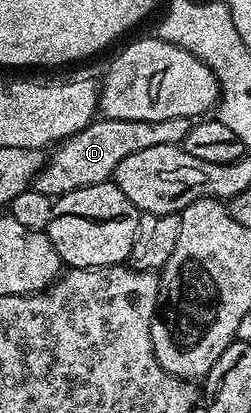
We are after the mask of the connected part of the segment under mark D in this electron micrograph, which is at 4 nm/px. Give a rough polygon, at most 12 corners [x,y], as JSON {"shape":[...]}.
{"shape":[[190,118],[94,119],[48,154],[54,199],[112,178],[127,155],[181,145]]}

